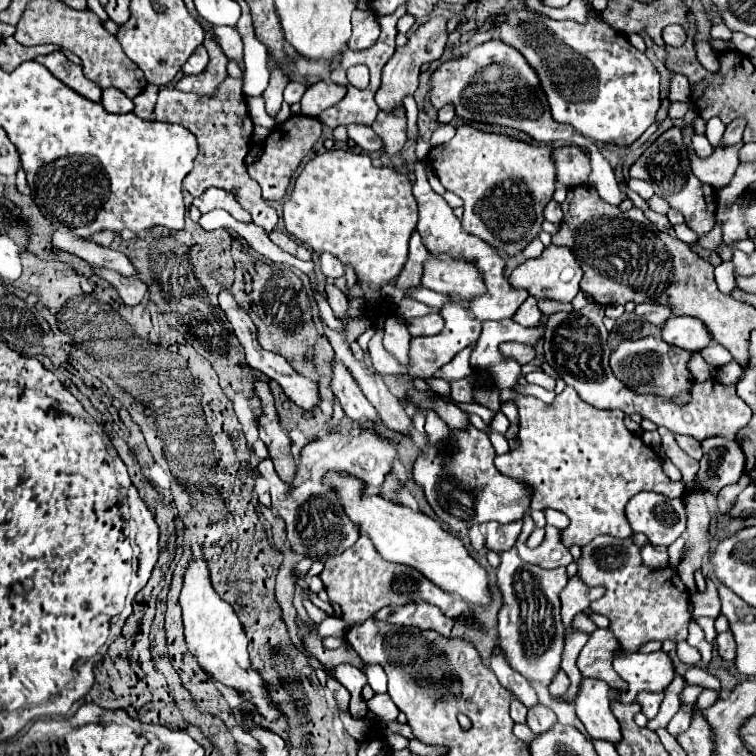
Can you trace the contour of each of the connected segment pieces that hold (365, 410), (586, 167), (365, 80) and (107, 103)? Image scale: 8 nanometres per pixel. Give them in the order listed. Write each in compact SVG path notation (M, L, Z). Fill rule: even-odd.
M333 362L331 390L349 418L353 420L365 418L373 424L377 422L377 410L371 406L371 402L367 402L365 394L359 390L359 384L351 376L351 372L341 366L341 362Z
M577 146L555 148L553 158L557 166L557 182L561 182L567 188L587 184L587 178L591 174L591 162L581 148Z
M358 64L352 66L347 71L349 83L356 88L366 88L370 81L370 72L366 65Z
M107 88L103 90L103 108L107 108L111 114L125 114L125 112L133 112L135 104L131 98L127 98L121 90L115 88Z

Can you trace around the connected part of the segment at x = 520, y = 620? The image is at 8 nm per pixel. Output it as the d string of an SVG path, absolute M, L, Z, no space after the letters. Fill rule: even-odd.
M505 550L497 568L499 590L503 592L505 606L499 612L499 636L501 650L507 654L507 662L513 670L523 674L527 680L539 680L549 684L559 670L561 650L565 640L565 628L561 622L559 592L567 584L565 568L545 570L527 564L519 558L517 550Z

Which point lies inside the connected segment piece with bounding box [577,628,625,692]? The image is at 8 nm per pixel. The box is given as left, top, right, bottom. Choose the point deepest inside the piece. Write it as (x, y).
(596, 659)

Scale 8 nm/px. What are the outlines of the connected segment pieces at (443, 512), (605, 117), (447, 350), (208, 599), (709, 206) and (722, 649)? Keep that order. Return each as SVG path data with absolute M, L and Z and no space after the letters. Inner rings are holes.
M427 410L425 432L429 440L419 452L413 476L415 482L423 486L425 496L439 520L447 522L451 530L459 532L463 526L469 528L491 520L507 524L523 520L531 512L531 488L517 478L503 476L495 468L495 448L491 446L485 430L475 428L471 422L463 430L449 430L435 410Z
M535 14L533 22L519 22L519 24L515 22L515 18L511 18L511 26L507 26L505 30L509 32L499 32L499 40L515 46L527 58L527 62L537 70L553 118L557 122L571 124L583 136L615 146L633 144L653 124L655 114L661 106L659 72L643 52L631 46L625 34L613 30L597 14L589 14L587 24L577 24L573 20L559 22L541 14Z
M419 160L415 162L415 184L413 184L413 196L419 204L419 224L417 230L423 238L423 244L433 252L433 254L447 254L455 260L465 260L475 264L475 268L481 272L483 276L483 284L485 284L485 292L471 300L471 302L463 302L463 298L457 296L449 296L449 302L441 308L441 318L445 320L445 326L439 334L435 336L411 336L409 342L409 364L403 366L397 362L397 358L391 352L385 352L383 348L383 330L385 330L385 320L393 316L391 304L383 298L383 302L379 302L377 308L365 308L365 316L371 320L371 326L375 328L375 334L369 342L369 354L371 354L371 362L377 374L393 374L393 376L409 376L409 378L421 378L427 380L429 376L435 374L435 370L439 370L443 364L447 364L457 352L461 352L463 348L471 346L477 342L483 322L487 320L503 320L503 318L513 318L513 314L517 312L517 308L525 302L525 298L529 296L527 290L523 288L515 288L511 284L507 284L505 278L505 266L507 266L507 258L497 250L491 248L487 242L471 236L471 234L463 234L461 228L461 220L457 220L453 216L451 206L443 200L443 196L435 194L427 172L425 172L425 164Z
M203 558L191 560L183 590L181 590L181 608L183 608L183 624L185 624L185 640L189 652L197 658L199 666L217 682L237 690L239 694L249 694L249 700L255 704L257 712L269 720L275 722L283 716L281 706L269 698L269 684L261 678L257 670L253 670L249 652L247 652L247 636L243 632L243 626L239 618L235 616L231 604L221 600L217 592L211 586L209 570Z
M671 128L665 134L661 134L645 152L643 156L631 166L629 174L631 178L641 178L645 182L649 182L655 188L655 194L665 198L669 202L671 208L677 208L683 216L687 226L697 234L703 236L707 232L713 230L715 226L715 208L717 208L717 196L715 190L709 184L703 184L701 180L697 180L691 172L689 166L689 158L687 158L687 150L681 138L681 130L679 128Z
M721 632L717 636L717 650L719 650L719 656L721 658L733 660L735 658L735 640L733 640L733 634Z

